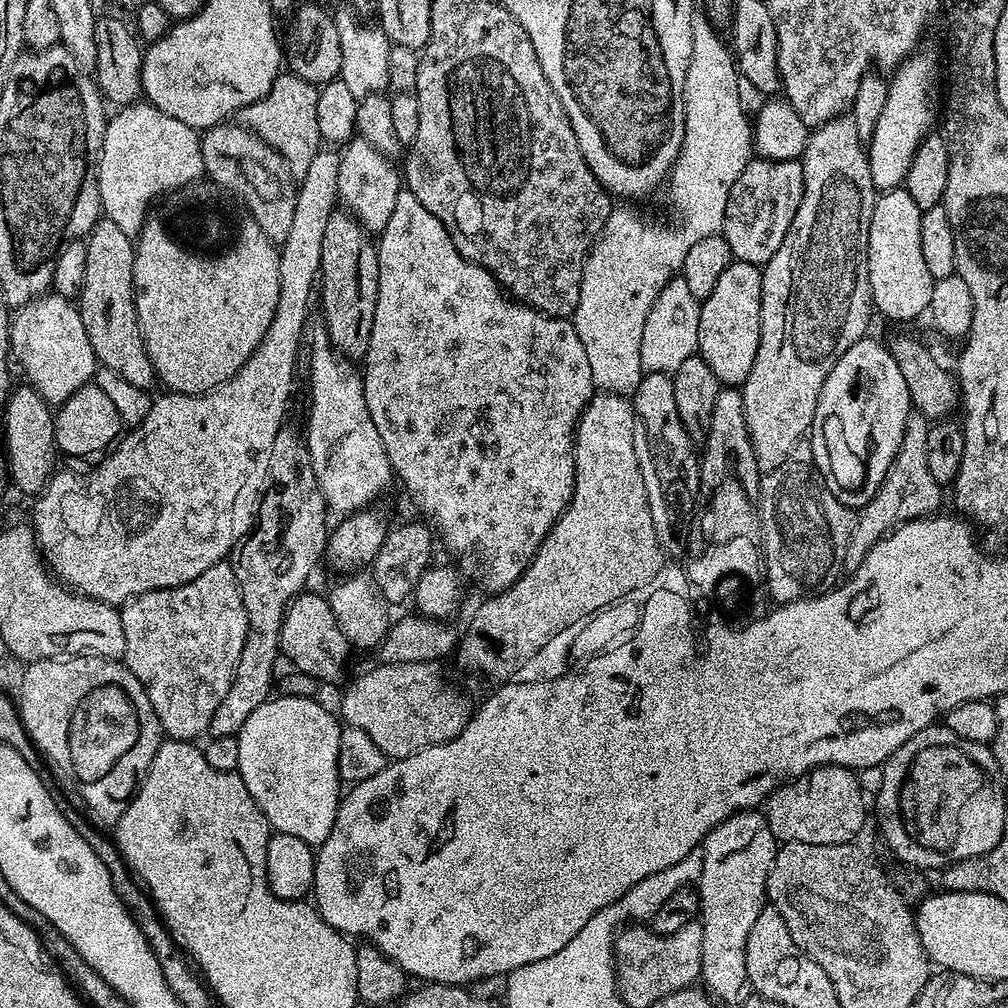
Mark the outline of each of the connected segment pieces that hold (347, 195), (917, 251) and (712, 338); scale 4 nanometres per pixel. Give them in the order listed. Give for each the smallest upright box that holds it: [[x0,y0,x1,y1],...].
[[337,138,402,233],[868,186,934,320],[698,260,762,386]]

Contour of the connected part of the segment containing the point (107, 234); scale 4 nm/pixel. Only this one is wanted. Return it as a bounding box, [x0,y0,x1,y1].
[78,218,157,389]

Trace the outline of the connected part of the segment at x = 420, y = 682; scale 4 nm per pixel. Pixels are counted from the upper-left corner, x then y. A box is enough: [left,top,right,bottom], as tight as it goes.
[339,660,474,761]

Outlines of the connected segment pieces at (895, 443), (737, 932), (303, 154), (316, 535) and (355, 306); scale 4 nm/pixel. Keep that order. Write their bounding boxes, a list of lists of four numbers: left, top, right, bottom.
[[815,338,913,510],[698,810,778,1004],[238,74,322,181],[210,426,330,736],[318,210,378,357]]

